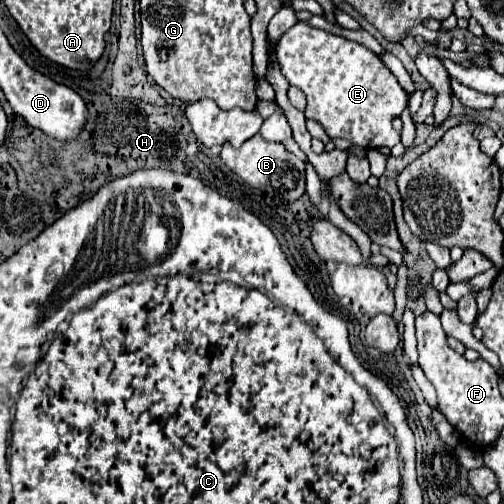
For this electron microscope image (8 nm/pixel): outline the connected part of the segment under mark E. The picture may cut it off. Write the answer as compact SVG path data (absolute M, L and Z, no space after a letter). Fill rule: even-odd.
M298 22L282 36L276 54L290 86L300 88L308 98L306 118L318 120L330 138L346 138L360 148L392 148L400 142L392 120L404 112L408 96L374 52Z

